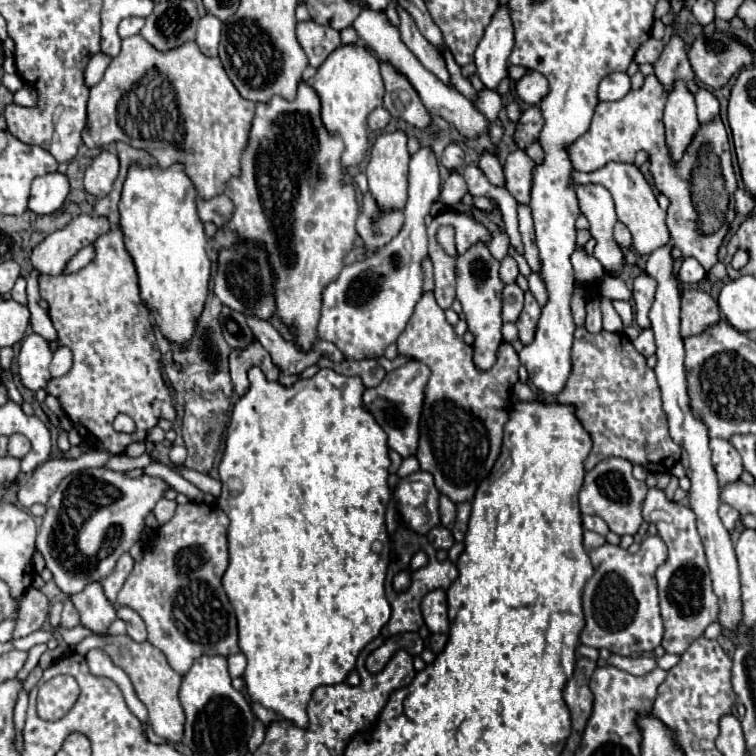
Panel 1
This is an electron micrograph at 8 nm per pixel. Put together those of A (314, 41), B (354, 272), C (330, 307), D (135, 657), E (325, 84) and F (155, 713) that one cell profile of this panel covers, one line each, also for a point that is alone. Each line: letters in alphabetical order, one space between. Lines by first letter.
A
B C
D F
E

